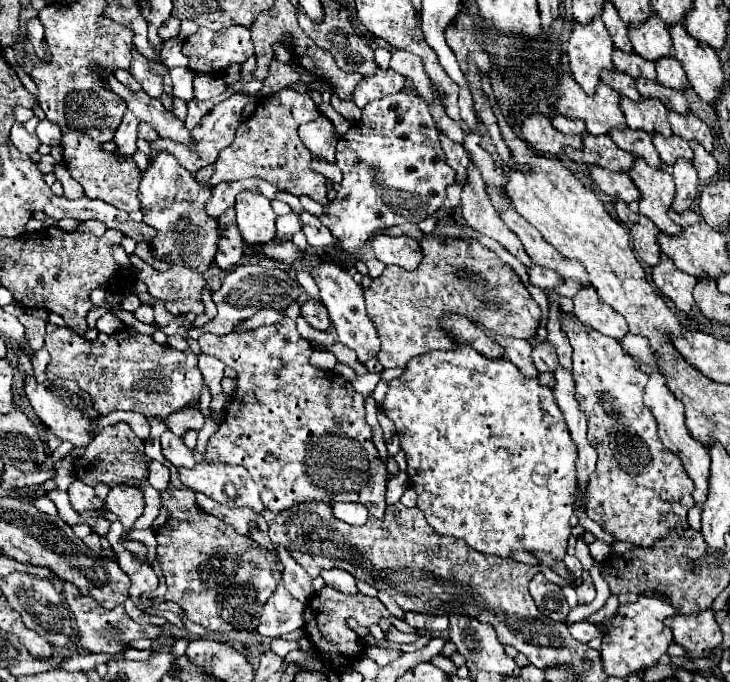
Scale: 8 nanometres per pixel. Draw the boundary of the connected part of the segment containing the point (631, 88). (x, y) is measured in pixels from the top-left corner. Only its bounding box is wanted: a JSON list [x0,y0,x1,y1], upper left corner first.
[602,70,640,100]

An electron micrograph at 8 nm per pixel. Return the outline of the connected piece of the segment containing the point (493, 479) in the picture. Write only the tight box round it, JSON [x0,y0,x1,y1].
[384,346,576,562]

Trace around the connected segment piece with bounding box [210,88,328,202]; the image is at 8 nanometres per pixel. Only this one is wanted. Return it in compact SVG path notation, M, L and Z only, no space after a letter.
M284 88L270 96L264 96L250 118L246 118L238 126L234 142L224 148L214 162L214 176L210 180L210 186L256 176L296 196L304 194L316 202L328 202L326 180L324 176L310 170L310 150L306 150L304 142L298 138L298 126L314 118L318 118L318 108L314 106L310 94L298 94L290 88Z

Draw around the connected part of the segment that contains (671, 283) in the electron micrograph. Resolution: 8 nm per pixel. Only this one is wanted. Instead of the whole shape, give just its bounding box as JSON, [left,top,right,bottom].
[652,254,698,312]

